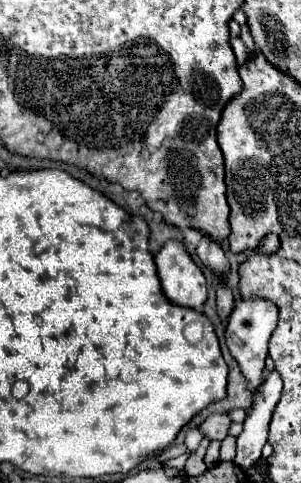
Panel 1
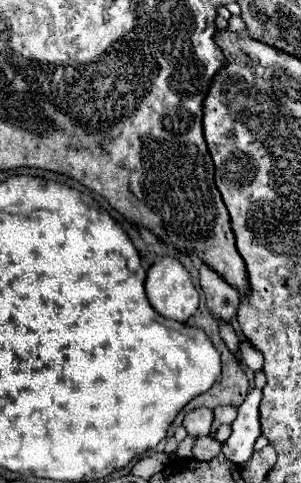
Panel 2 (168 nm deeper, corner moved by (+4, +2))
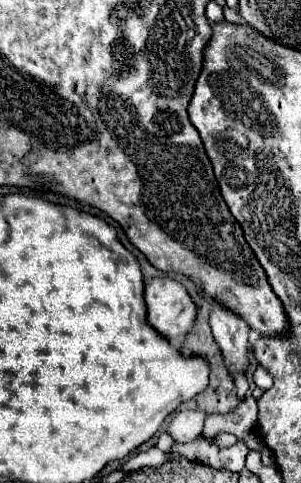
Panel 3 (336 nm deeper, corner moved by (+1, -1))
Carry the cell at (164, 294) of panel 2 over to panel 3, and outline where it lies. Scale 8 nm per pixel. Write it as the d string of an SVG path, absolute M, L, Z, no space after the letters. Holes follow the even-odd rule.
M153 278L145 286L147 322L163 338L173 340L193 328L195 304L185 286L171 278Z

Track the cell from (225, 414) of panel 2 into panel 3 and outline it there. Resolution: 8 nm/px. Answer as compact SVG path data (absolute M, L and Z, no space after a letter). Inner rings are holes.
M247 396L233 412L229 414L221 414L221 416L207 416L205 418L205 426L203 426L203 436L205 438L213 438L221 432L229 432L235 434L239 440L245 440L245 444L249 446L249 450L257 450L261 452L265 448L265 442L251 434L251 428L257 420L258 406L253 396ZM259 446L259 448L257 448Z

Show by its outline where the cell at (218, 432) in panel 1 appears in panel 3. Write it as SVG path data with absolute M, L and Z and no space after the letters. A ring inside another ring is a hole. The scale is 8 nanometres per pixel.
M181 410L169 422L167 432L171 434L171 438L175 442L191 442L191 440L197 440L201 436L203 420L205 420L205 414L203 412Z

